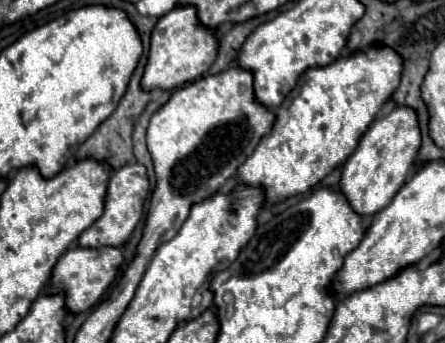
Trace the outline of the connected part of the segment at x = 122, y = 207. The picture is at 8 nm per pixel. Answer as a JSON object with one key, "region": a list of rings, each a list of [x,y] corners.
{"region":[[[126,164],[120,170],[116,170],[110,176],[110,184],[108,184],[108,194],[106,194],[106,206],[104,206],[104,214],[88,228],[80,234],[78,244],[80,246],[88,246],[88,248],[100,248],[100,246],[124,246],[128,242],[128,238],[132,236],[134,228],[138,226],[138,222],[142,220],[144,214],[144,200],[150,192],[150,182],[148,182],[148,174],[146,168],[142,164]]]}

